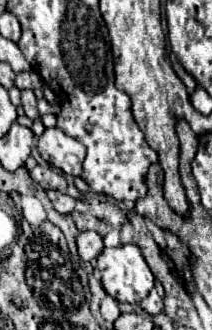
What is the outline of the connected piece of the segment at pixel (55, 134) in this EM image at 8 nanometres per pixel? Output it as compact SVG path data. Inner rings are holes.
M59 127L45 129L45 133L37 141L37 149L41 157L61 169L65 175L81 175L83 173L83 159L85 159L85 147L77 139L71 139Z

